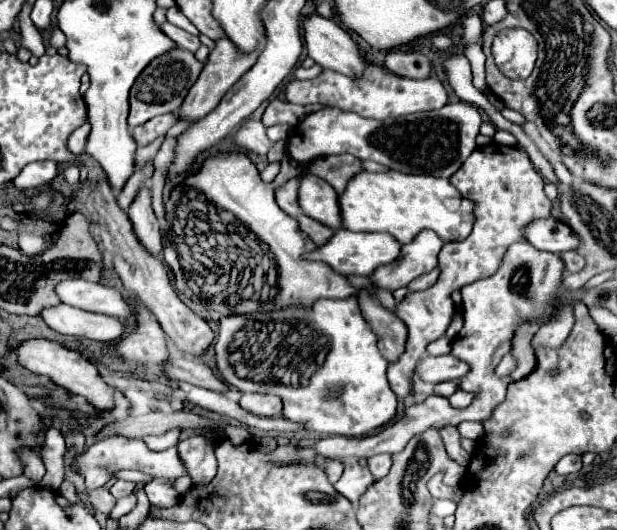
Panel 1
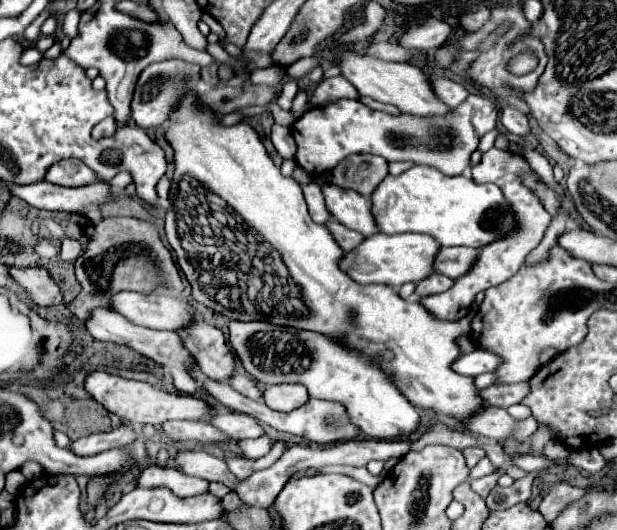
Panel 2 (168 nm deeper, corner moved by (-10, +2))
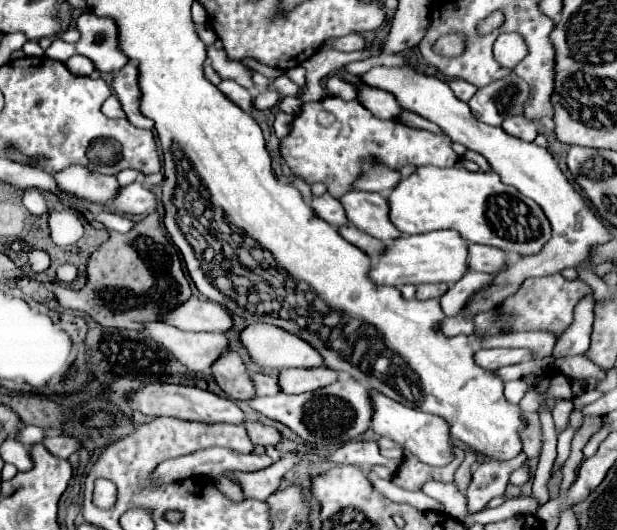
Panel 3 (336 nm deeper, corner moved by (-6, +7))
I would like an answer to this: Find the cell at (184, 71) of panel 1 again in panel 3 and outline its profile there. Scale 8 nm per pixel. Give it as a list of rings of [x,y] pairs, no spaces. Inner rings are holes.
[[[127,62],[127,66],[123,66],[113,82],[113,92],[119,96],[123,110],[127,114],[127,120],[135,126],[135,128],[145,128],[145,130],[153,130],[154,122],[141,116],[139,112],[139,98],[141,98],[141,90],[137,84],[137,64],[135,62]]]

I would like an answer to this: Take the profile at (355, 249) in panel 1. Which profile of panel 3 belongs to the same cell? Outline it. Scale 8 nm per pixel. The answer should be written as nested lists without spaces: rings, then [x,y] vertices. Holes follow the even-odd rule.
[[[437,230],[427,234],[401,236],[391,244],[387,244],[387,250],[379,256],[379,260],[373,262],[369,276],[375,284],[383,284],[383,286],[403,286],[403,284],[419,286],[419,284],[435,284],[435,282],[455,284],[469,270],[467,244],[469,242],[465,242],[455,230]]]

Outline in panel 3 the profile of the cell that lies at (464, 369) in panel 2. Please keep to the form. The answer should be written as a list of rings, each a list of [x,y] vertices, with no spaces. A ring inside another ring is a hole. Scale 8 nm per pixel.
[[[483,348],[475,352],[475,362],[487,370],[519,364],[525,358],[531,358],[531,350],[527,348]]]

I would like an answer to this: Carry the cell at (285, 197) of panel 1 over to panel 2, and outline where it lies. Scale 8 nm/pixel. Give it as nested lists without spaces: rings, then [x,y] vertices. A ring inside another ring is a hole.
[[[311,179],[309,183],[303,185],[303,195],[305,195],[305,201],[307,201],[307,207],[309,207],[309,213],[311,213],[311,219],[317,221],[317,223],[325,223],[331,215],[327,213],[325,209],[325,201],[323,201],[323,193],[321,193],[321,187],[317,185],[315,179]]]

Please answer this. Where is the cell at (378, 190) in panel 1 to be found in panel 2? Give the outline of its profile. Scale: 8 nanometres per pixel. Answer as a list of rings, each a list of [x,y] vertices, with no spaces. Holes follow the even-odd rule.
[[[415,165],[399,177],[387,175],[385,181],[379,183],[375,187],[375,193],[371,195],[371,213],[381,233],[425,233],[435,237],[435,241],[439,241],[441,245],[465,245],[475,249],[505,237],[515,227],[513,213],[507,207],[497,185],[477,185],[473,179],[467,179],[463,175],[447,177],[427,165]]]

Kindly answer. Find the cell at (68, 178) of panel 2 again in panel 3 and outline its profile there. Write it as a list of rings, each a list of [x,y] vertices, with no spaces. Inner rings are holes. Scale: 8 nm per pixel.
[[[69,166],[61,172],[55,172],[53,176],[61,192],[71,192],[71,196],[83,198],[91,204],[105,206],[119,192],[119,182],[115,176],[91,172],[89,168],[83,166]]]

